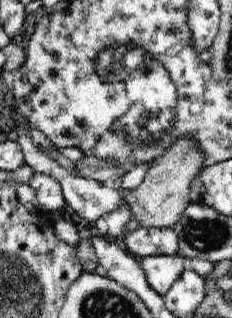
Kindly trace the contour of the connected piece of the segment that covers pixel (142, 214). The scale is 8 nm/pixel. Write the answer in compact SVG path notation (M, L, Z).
M187 135L184 139L175 140L169 148L166 148L155 164L148 169L140 186L132 188L132 190L124 190L120 183L111 182L110 185L123 195L132 209L132 214L138 220L139 226L142 228L173 227L180 220L184 210L191 204L191 182L204 168L203 162L204 157L199 151L196 141Z

